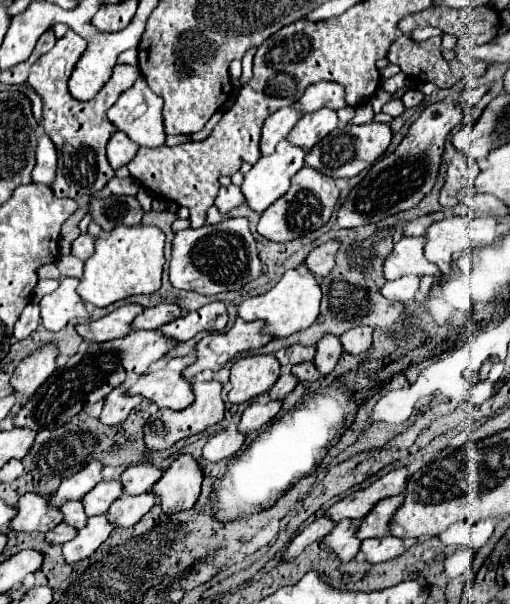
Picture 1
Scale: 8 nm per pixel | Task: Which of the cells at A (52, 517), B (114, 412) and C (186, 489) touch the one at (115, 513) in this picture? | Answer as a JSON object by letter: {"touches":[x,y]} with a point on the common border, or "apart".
{"A":"apart","B":"apart","C":{"touches":[154,496]}}

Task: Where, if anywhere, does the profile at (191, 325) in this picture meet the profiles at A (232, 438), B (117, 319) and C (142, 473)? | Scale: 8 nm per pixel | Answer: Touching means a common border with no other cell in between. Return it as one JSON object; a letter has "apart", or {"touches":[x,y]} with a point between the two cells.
{"A":"apart","B":"apart","C":"apart"}

